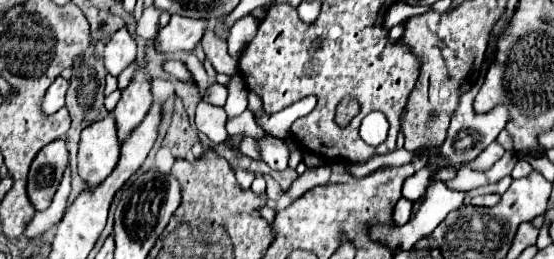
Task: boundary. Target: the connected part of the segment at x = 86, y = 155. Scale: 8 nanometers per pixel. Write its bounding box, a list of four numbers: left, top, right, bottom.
[79,115,119,187]

